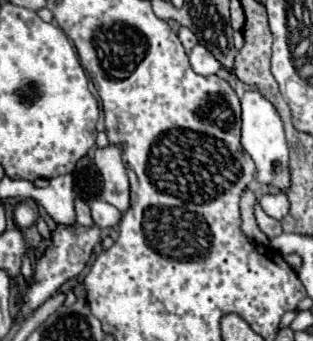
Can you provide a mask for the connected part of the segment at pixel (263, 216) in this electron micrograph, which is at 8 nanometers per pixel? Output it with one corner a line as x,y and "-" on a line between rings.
258,204
254,206
254,214
256,214
256,222
258,222
258,228
268,236
268,238
276,238
278,234
282,234
282,226
278,220
270,218

